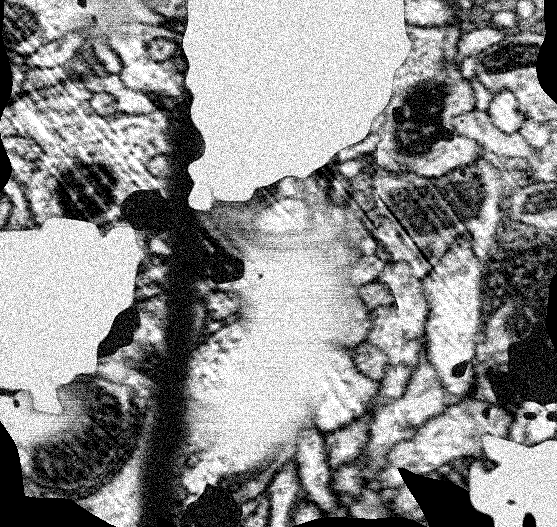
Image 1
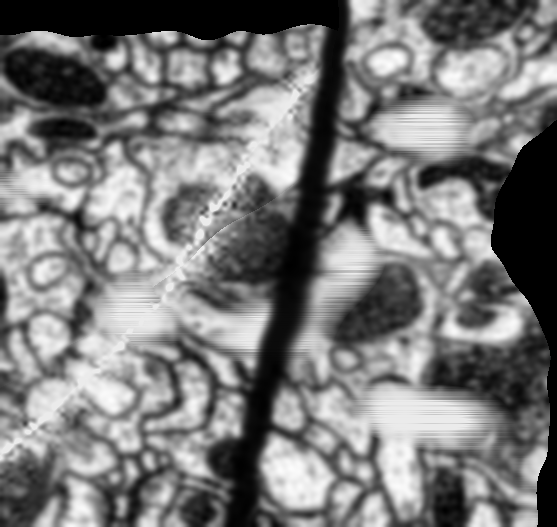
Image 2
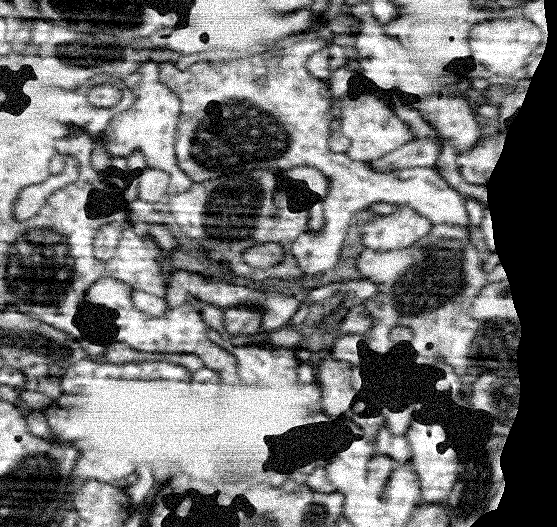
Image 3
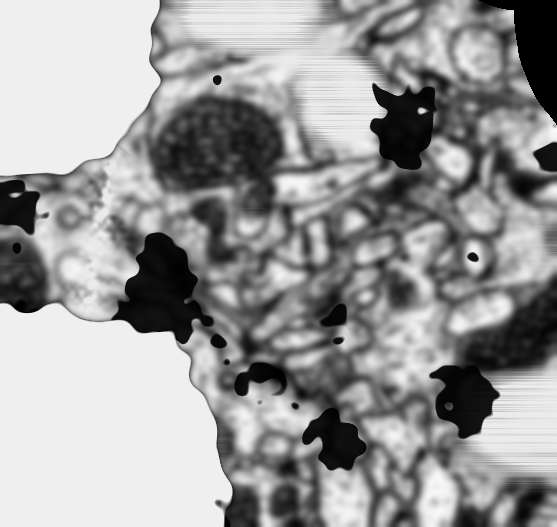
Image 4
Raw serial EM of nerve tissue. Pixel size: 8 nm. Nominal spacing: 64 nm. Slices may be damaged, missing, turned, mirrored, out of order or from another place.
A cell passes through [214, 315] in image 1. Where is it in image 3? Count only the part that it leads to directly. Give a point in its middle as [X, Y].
[238, 321]

